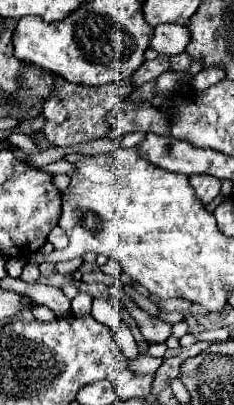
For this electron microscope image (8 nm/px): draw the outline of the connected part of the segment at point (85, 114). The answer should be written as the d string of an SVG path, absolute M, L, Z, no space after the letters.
M159 55L153 61L143 61L143 65L127 79L115 81L109 85L99 85L99 87L75 85L75 83L65 81L63 77L53 75L53 89L51 89L53 95L47 97L45 107L43 107L43 117L45 117L43 131L47 135L47 141L57 147L73 147L77 143L85 143L104 137L109 131L109 123L105 119L109 109L121 102L122 99L124 101L143 83L157 79L163 71L169 71L169 67L171 67L169 55Z

